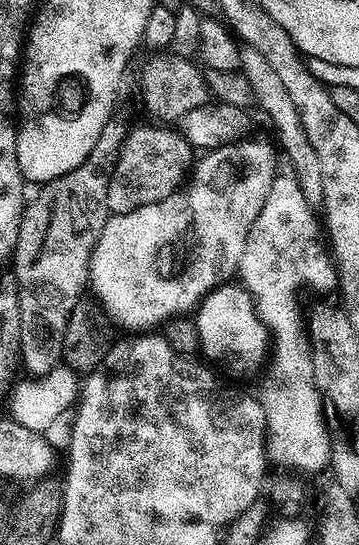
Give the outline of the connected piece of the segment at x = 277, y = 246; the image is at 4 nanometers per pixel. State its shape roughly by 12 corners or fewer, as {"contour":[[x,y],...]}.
{"contour":[[297,180],[271,183],[237,273],[278,367],[307,369],[293,288],[339,273]]}

